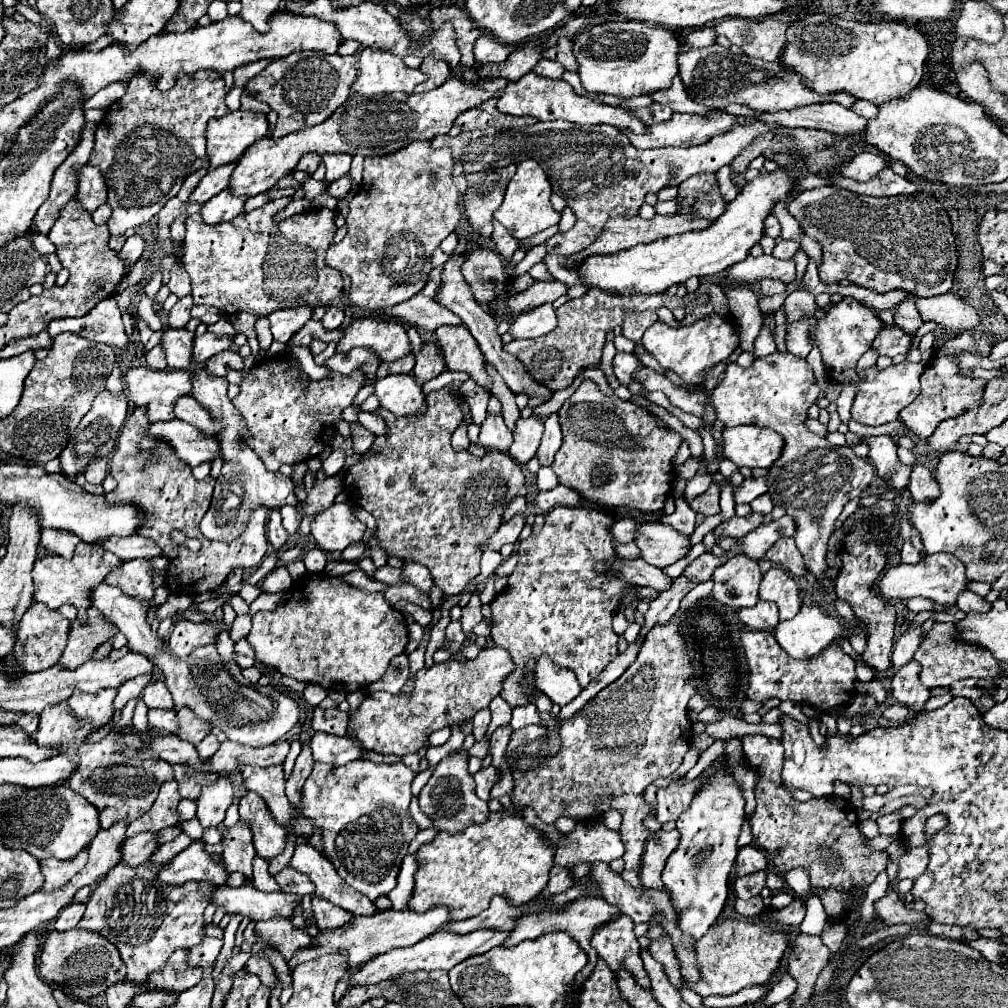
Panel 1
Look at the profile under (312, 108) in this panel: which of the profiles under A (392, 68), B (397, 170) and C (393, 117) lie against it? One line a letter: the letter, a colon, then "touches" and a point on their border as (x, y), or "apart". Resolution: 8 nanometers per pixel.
A: touches (357, 74)
B: apart
C: touches (314, 125)

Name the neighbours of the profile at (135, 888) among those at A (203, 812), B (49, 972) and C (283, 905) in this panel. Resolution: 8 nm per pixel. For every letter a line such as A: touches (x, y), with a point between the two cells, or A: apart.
A: apart
B: touches (113, 945)
C: touches (210, 894)

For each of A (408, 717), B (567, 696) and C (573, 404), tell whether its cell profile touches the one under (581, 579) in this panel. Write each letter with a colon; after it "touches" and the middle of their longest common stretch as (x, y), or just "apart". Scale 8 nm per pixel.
A: touches (512, 664)
B: touches (554, 666)
C: touches (598, 505)

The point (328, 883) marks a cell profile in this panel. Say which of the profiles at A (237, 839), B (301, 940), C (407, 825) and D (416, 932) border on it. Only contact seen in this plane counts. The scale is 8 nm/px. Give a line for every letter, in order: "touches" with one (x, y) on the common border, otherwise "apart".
A: apart
B: apart
C: touches (345, 880)
D: touches (365, 916)

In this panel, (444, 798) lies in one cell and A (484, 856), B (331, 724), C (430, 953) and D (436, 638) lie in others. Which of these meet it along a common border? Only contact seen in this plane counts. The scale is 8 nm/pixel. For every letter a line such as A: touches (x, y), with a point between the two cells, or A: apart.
A: touches (466, 827)
B: apart
C: apart
D: apart

